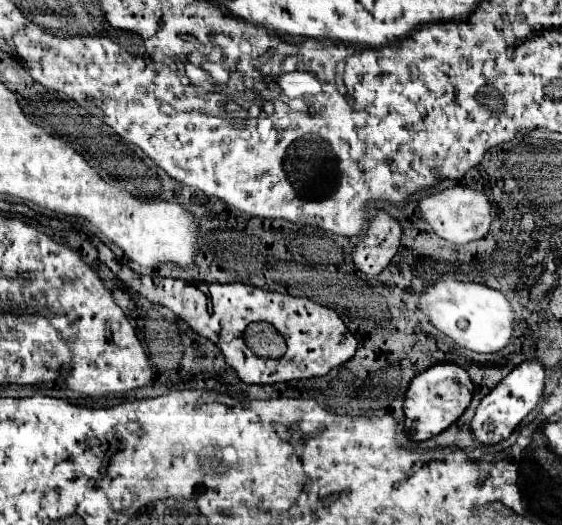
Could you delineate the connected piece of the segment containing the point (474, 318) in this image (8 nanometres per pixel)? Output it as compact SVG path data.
M440 279L420 291L418 309L442 335L476 353L498 353L508 345L512 335L514 311L508 299L500 291L480 283Z

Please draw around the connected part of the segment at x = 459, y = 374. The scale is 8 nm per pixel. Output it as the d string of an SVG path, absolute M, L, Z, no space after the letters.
M440 363L434 365L422 373L418 373L404 395L404 429L414 441L426 441L456 421L460 413L470 405L472 401L474 385L468 377L468 373L452 363Z

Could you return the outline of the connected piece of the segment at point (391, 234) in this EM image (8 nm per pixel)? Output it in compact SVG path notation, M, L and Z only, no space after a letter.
M378 211L368 225L362 241L352 249L354 265L368 275L380 275L398 253L402 225L386 211Z

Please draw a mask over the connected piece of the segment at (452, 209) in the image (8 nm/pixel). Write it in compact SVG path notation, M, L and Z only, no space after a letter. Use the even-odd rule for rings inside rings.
M448 187L444 191L434 191L420 199L420 215L424 221L430 223L432 231L450 241L450 243L470 243L476 239L482 239L488 233L490 221L492 221L492 207L488 197L482 191L474 191L470 187Z

